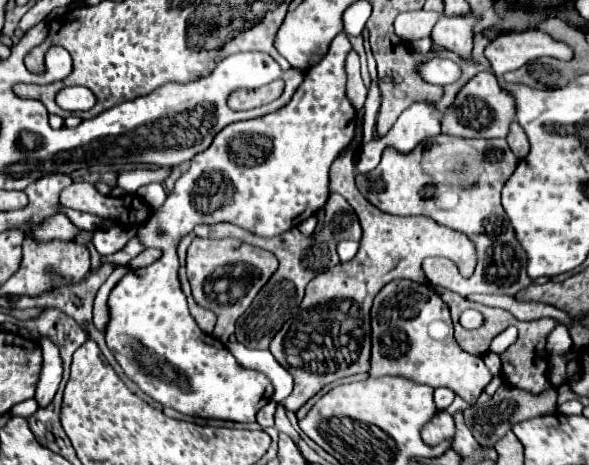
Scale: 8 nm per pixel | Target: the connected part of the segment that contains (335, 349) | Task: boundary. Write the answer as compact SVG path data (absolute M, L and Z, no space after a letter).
M355 135L351 145L331 165L331 183L329 183L329 189L333 193L339 193L347 201L351 201L351 207L355 209L355 213L357 213L357 217L361 221L363 239L361 239L359 253L355 255L353 261L339 263L339 265L331 267L329 271L323 271L323 273L319 273L319 275L313 278L311 285L307 285L306 287L303 303L301 303L301 311L297 313L297 317L291 323L283 325L283 329L273 337L271 347L269 347L269 351L273 353L273 357L295 379L293 393L283 401L283 407L289 409L289 411L297 411L315 393L319 393L325 385L329 385L329 383L333 383L337 379L369 371L369 365L371 365L371 321L367 317L371 313L373 297L381 291L381 287L385 287L393 279L413 279L413 281L423 279L421 263L423 263L425 257L431 257L431 255L453 259L457 263L461 275L463 275L463 261L475 261L477 259L475 247L471 245L471 239L465 233L459 233L459 231L453 231L449 227L443 227L437 221L431 221L427 217L399 217L399 215L383 213L381 209L377 209L375 205L371 205L359 193L359 189L355 185L357 171L353 159L355 159L355 152L357 151L355 145L357 145L360 138L360 135Z

